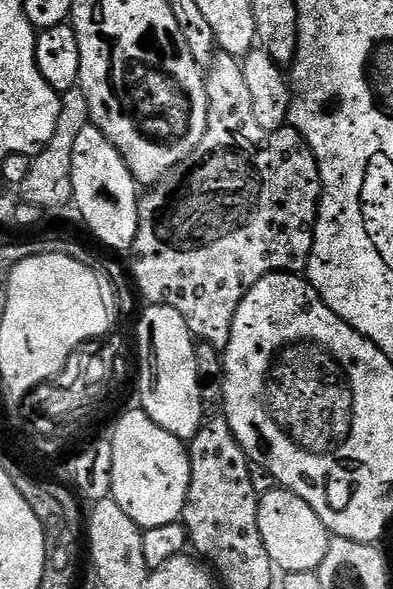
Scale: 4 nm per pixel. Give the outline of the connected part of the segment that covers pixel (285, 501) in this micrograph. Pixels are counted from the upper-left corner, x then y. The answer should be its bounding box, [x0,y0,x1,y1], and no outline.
[257,489,329,572]

